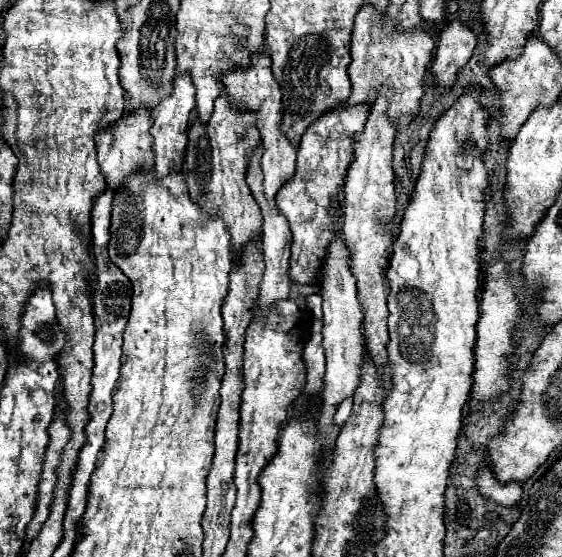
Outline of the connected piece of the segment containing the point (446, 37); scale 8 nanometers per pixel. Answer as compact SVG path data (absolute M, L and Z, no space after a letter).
M451 22L439 36L433 74L439 90L447 90L453 86L455 74L467 64L477 44L477 36L465 22Z

